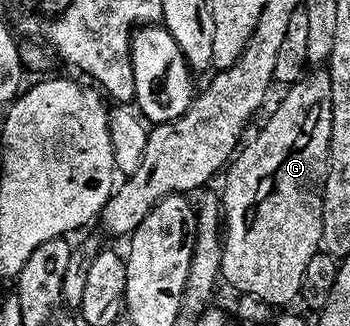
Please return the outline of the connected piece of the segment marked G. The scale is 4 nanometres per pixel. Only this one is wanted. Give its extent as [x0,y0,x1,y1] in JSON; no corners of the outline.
[220,71,334,307]

